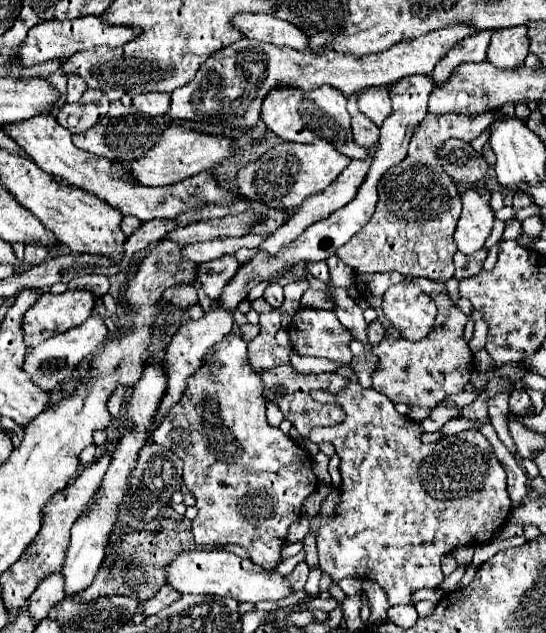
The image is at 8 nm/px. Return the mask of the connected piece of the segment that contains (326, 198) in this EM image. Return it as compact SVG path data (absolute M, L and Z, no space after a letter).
M369 154L369 158L363 160L363 162L361 162L361 160L351 160L351 164L345 168L345 172L341 172L341 176L339 176L329 188L325 188L325 192L319 192L317 196L309 196L309 200L305 200L305 202L287 218L287 222L285 222L273 236L269 236L269 238L259 246L259 252L265 252L267 256L275 256L281 248L285 248L285 246L289 246L293 240L297 240L297 238L305 232L307 226L311 226L311 224L315 224L315 222L327 218L331 212L335 212L335 210L343 208L345 204L349 204L349 200L353 200L353 196L357 194L357 188L361 186L361 180L363 180L363 176L365 176L365 168L369 168L369 160L371 160L371 158L373 158L373 154Z

